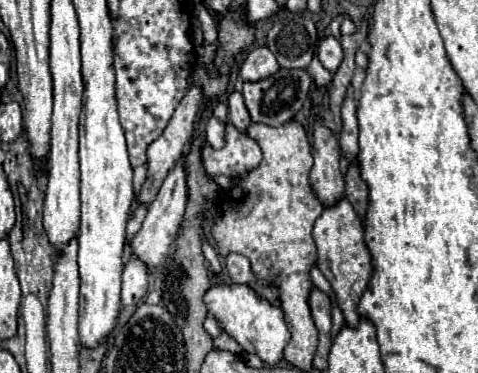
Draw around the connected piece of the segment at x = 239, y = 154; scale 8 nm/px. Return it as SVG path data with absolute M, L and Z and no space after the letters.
M218 101L214 105L214 115L226 123L226 143L222 149L214 149L208 143L202 147L202 163L208 175L236 177L248 169L258 167L262 151L256 141L238 131L228 119L228 105Z

